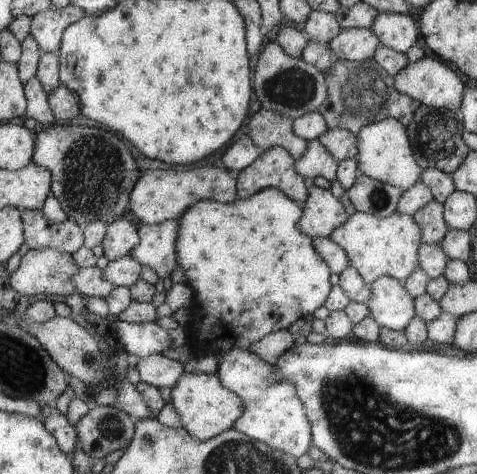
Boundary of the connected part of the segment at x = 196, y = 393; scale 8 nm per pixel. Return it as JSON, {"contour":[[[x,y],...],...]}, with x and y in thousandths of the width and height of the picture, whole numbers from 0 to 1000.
{"contour":[[[390,783],[358,819],[358,848],[382,886],[379,899],[407,924],[430,930],[486,905],[512,873],[514,852],[493,825],[478,823],[457,791]]]}

